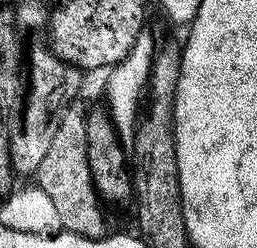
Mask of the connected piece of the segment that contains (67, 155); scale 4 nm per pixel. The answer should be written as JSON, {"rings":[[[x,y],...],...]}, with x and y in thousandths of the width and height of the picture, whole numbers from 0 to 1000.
{"rings":[[[319,411],[268,419],[233,476],[233,508],[218,508],[218,540],[202,556],[202,589],[171,653],[156,653],[140,698],[140,754],[171,766],[187,798],[218,827],[218,851],[233,859],[233,895],[245,923],[265,935],[307,927],[366,927],[397,903],[397,851],[405,827],[381,802],[381,774],[358,734],[358,685],[342,685],[342,540],[335,536],[335,444],[339,423]]]}

